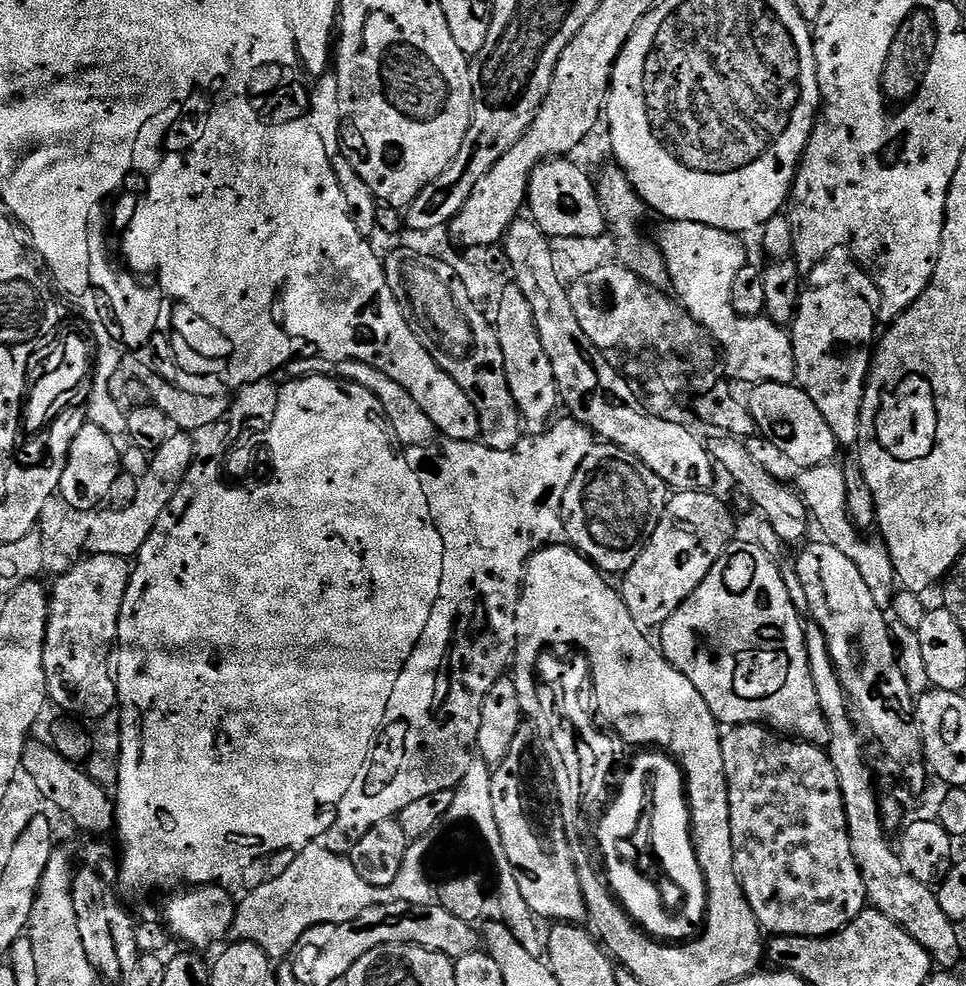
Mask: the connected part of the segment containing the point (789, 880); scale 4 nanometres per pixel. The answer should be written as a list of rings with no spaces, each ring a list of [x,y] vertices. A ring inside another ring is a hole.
[[[737,724],[720,737],[730,798],[734,870],[761,929],[772,936],[835,936],[865,912],[863,876],[851,852],[838,774],[823,747],[781,738],[763,724]]]

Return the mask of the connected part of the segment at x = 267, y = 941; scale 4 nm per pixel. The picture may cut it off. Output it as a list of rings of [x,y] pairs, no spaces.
[[[323,843],[308,844],[299,849],[291,857],[288,869],[281,876],[260,884],[244,901],[239,901],[236,909],[236,917],[232,923],[231,935],[237,941],[249,940],[257,944],[264,952],[272,958],[283,958],[296,947],[307,932],[319,924],[348,924],[351,920],[357,920],[366,909],[373,907],[374,890],[370,882],[366,882],[354,870],[351,859],[347,855],[332,852]]]

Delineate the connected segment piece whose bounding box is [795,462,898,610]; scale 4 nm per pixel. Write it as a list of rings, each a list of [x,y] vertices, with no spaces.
[[[829,462],[803,469],[799,475],[795,487],[798,489],[800,499],[808,508],[815,527],[816,524],[820,527],[820,532],[824,535],[821,537],[830,546],[838,546],[838,550],[842,550],[842,554],[846,554],[846,558],[850,558],[850,562],[858,566],[858,571],[862,573],[874,602],[878,602],[880,608],[891,609],[892,598],[898,591],[897,565],[883,539],[863,540],[860,537],[863,536],[861,529],[852,523],[852,517],[848,515],[848,491],[843,467],[839,463],[836,465],[836,462]]]

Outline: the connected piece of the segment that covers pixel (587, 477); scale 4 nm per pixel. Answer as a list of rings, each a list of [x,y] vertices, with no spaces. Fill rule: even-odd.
[[[596,446],[593,447],[592,452],[585,461],[582,462],[581,468],[574,474],[573,481],[570,482],[570,486],[567,487],[566,496],[562,500],[562,510],[560,516],[564,519],[564,536],[566,537],[567,543],[571,547],[575,548],[576,551],[581,552],[585,558],[587,558],[592,564],[596,565],[600,569],[601,573],[609,574],[608,572],[617,572],[617,574],[623,574],[630,570],[630,566],[634,566],[634,562],[638,562],[638,558],[642,554],[642,550],[648,544],[648,538],[650,535],[650,529],[654,524],[654,512],[652,516],[652,492],[658,490],[661,491],[662,485],[660,479],[656,477],[654,473],[648,469],[643,462],[638,458],[634,458],[629,452],[623,452],[621,448],[615,446]]]

